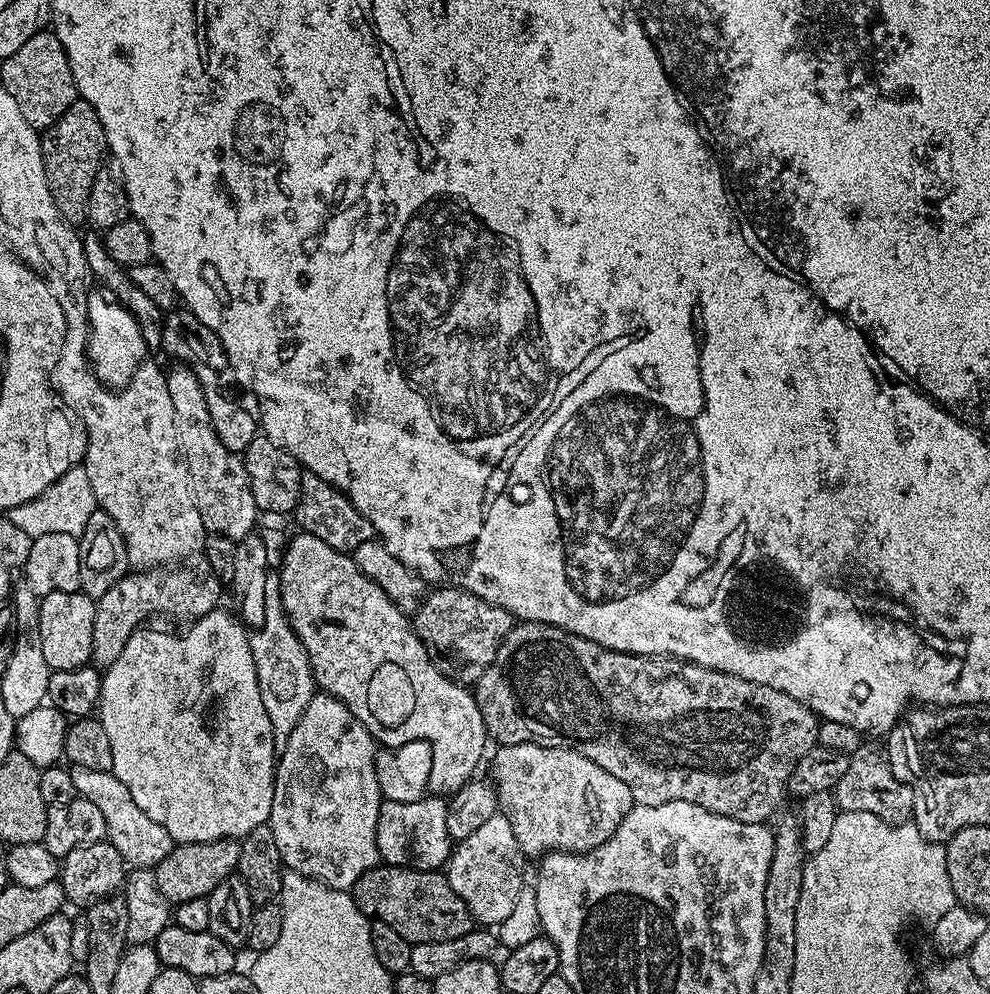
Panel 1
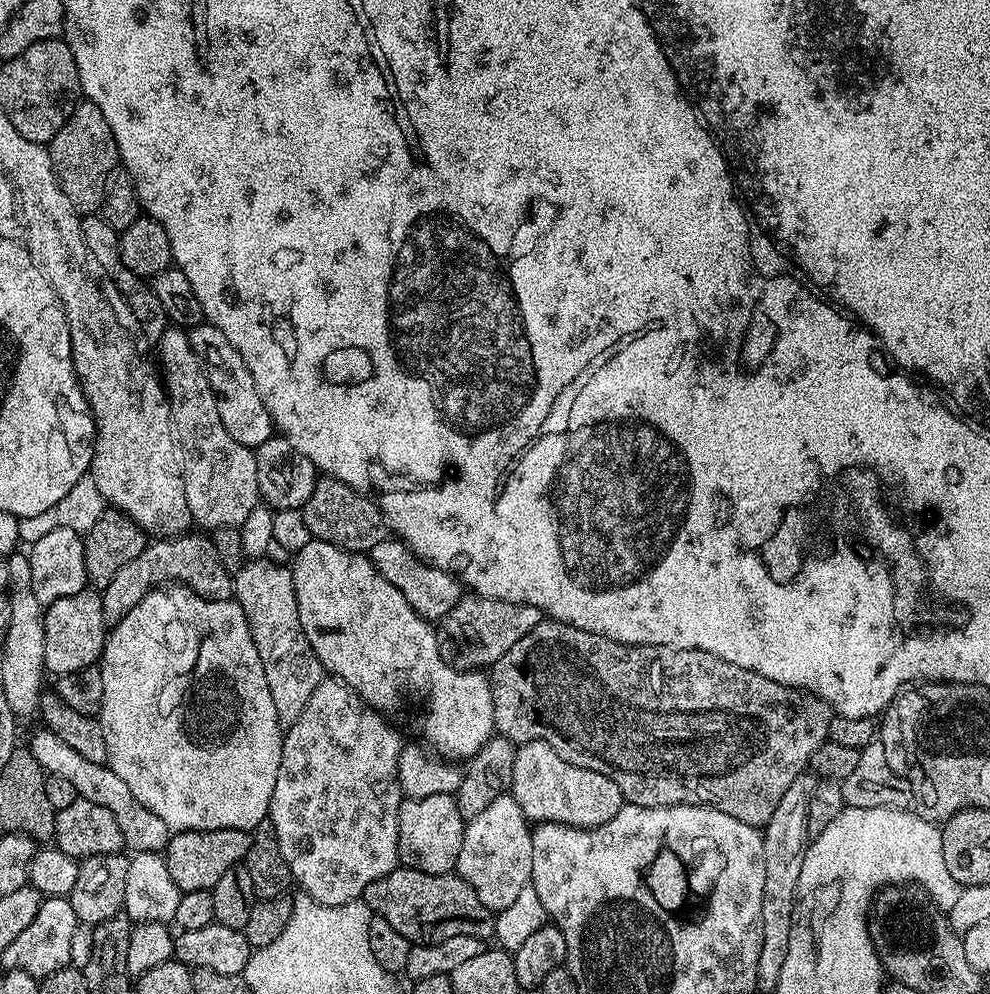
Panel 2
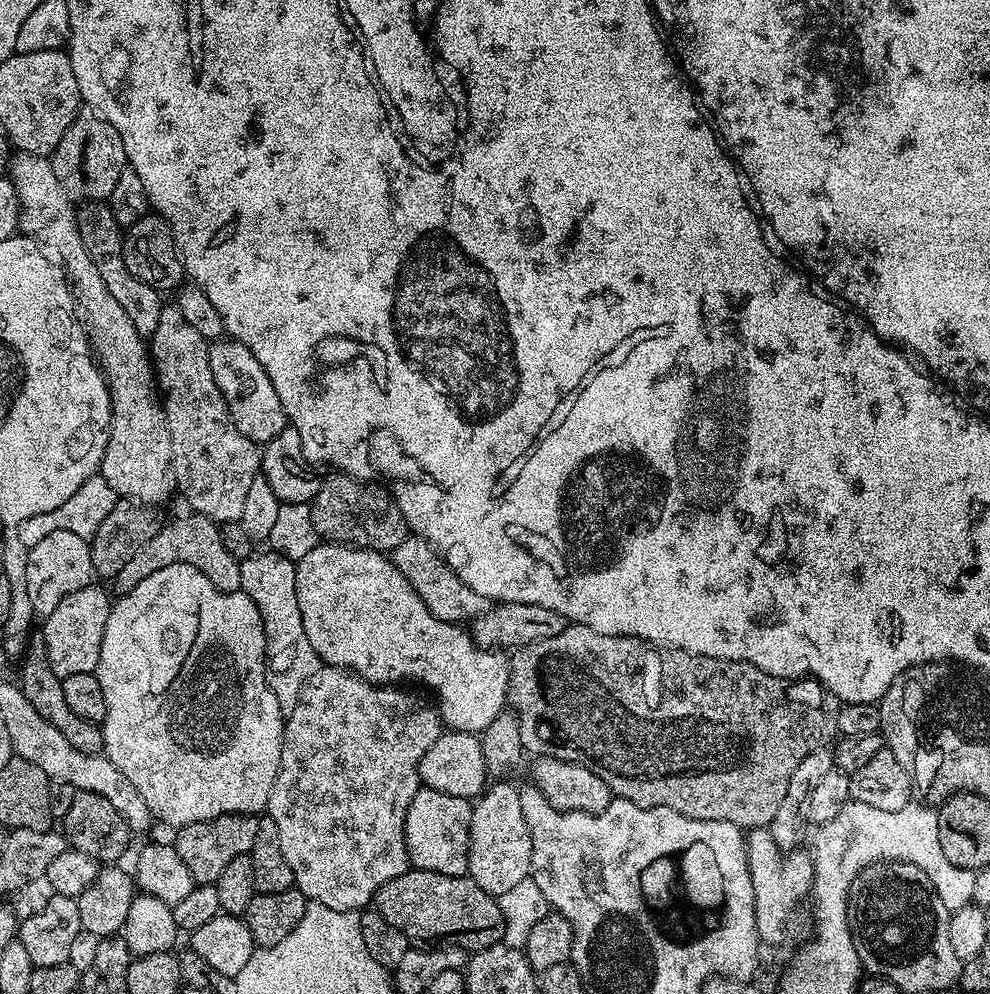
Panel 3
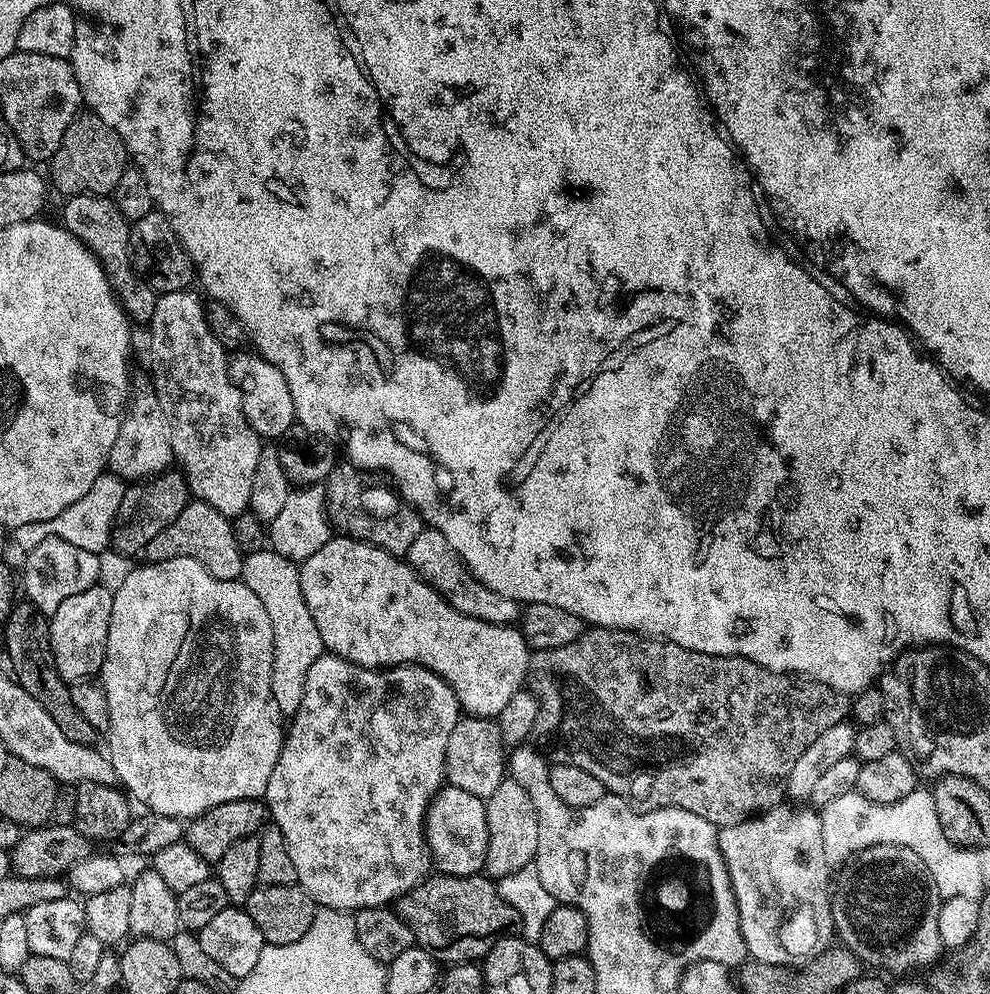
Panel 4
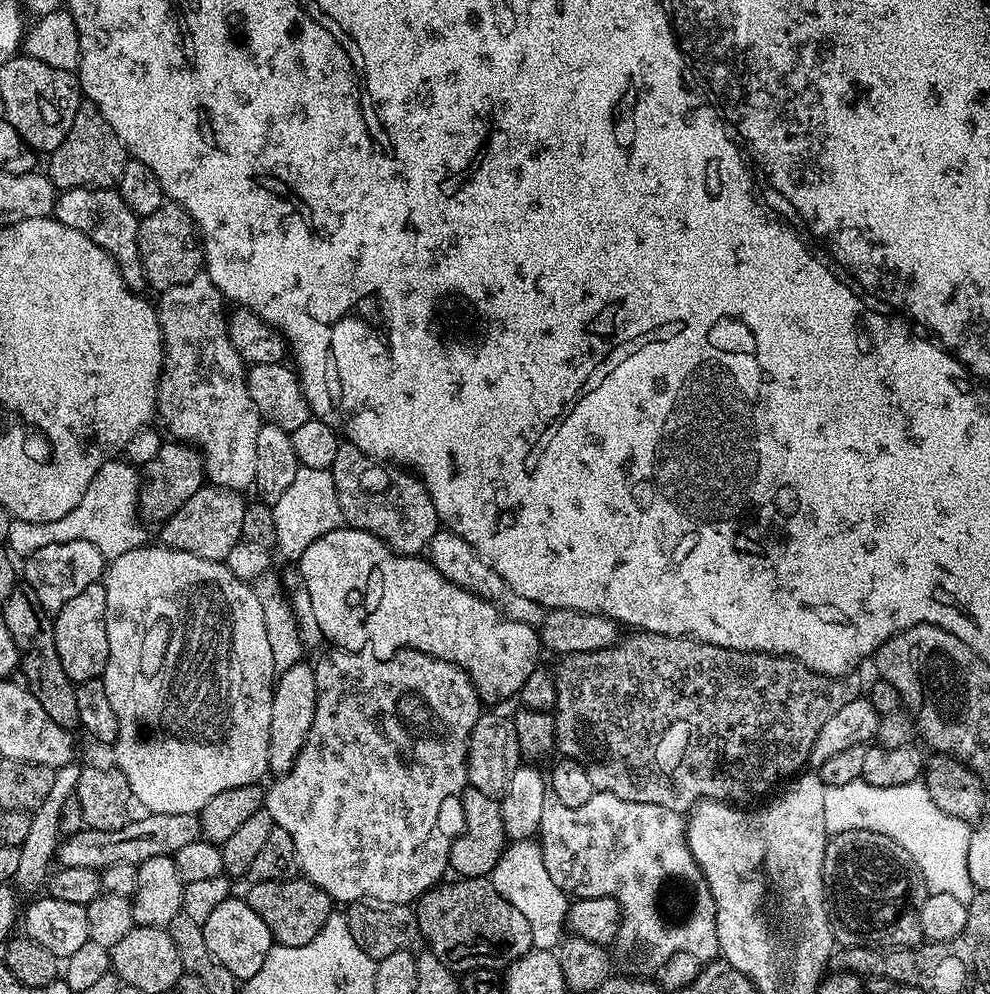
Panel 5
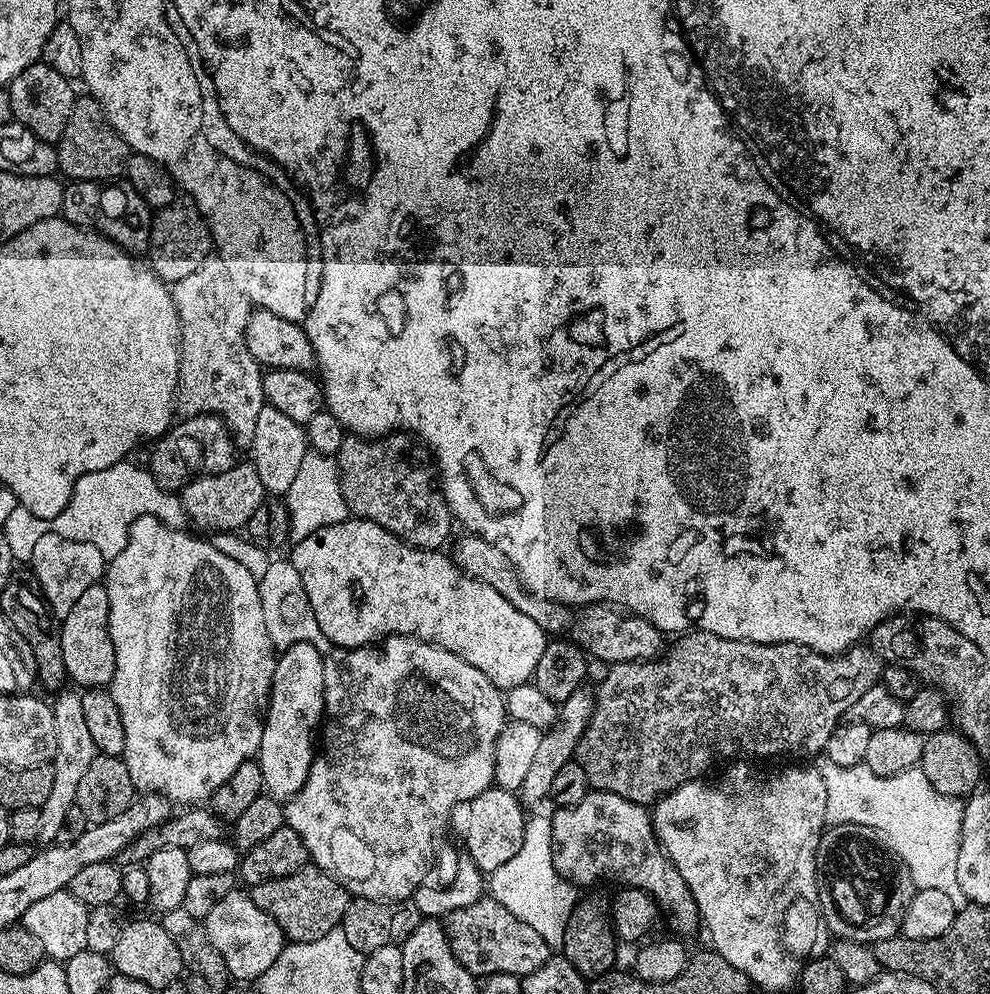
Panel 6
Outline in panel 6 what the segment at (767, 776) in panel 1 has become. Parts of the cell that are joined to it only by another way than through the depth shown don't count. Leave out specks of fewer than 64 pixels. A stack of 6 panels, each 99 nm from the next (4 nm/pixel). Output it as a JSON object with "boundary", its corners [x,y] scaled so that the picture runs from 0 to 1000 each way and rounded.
{"boundary":[[[706,634],[696,635],[688,639],[683,649],[676,651],[672,662],[662,664],[641,664],[631,668],[619,668],[613,673],[610,685],[606,688],[606,693],[601,693],[600,703],[602,712],[598,716],[598,721],[594,724],[592,734],[588,742],[582,748],[581,768],[592,775],[592,783],[595,790],[601,796],[615,797],[624,799],[641,809],[652,811],[662,810],[663,806],[674,797],[679,797],[686,789],[700,783],[707,783],[712,780],[711,777],[726,761],[739,761],[742,757],[753,757],[756,761],[828,761],[832,756],[834,746],[844,736],[846,729],[854,723],[857,717],[860,717],[863,706],[875,698],[889,683],[891,675],[891,665],[880,651],[862,650],[855,656],[846,660],[831,660],[822,654],[818,654],[809,648],[799,648],[790,646],[789,648],[767,648],[757,644],[738,644],[729,642],[725,638],[717,638]]]}

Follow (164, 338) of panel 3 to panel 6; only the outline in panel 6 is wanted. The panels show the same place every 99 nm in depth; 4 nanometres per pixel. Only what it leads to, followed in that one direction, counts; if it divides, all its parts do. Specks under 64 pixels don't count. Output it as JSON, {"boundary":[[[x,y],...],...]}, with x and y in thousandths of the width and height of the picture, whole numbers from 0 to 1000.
{"boundary":[[[215,256],[196,276],[173,287],[174,304],[180,312],[182,363],[177,413],[183,420],[220,419],[239,448],[254,448],[261,415],[269,405],[267,374],[248,348],[249,324],[257,313],[229,266]]]}

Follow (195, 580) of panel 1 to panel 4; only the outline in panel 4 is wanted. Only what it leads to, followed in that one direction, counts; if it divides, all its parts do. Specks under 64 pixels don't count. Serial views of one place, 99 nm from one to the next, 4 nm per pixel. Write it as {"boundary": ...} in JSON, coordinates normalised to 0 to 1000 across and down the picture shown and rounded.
{"boundary":[[[200,502],[191,505],[184,517],[180,517],[180,521],[176,521],[176,525],[168,529],[168,533],[156,537],[156,541],[149,546],[147,559],[151,564],[196,561],[196,565],[204,565],[204,569],[208,569],[208,573],[212,573],[216,581],[225,584],[241,584],[246,574],[246,559],[240,545],[236,545],[234,523],[216,513],[216,509]]]}

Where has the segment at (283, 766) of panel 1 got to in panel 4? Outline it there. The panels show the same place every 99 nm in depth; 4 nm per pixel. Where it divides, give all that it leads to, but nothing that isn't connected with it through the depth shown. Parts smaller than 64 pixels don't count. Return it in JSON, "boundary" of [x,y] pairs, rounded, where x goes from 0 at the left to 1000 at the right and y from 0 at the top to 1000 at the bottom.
{"boundary":[[[334,658],[322,660],[317,670],[313,670],[305,694],[305,706],[293,721],[287,749],[281,759],[281,767],[277,767],[277,779],[273,779],[273,787],[269,791],[266,804],[269,806],[269,817],[274,828],[279,829],[281,835],[285,835],[285,843],[289,843],[289,855],[293,859],[293,867],[297,867],[299,888],[315,900],[322,912],[359,919],[366,913],[392,911],[430,884],[437,868],[432,860],[432,848],[428,845],[428,821],[432,817],[432,808],[449,788],[451,746],[465,723],[467,713],[461,705],[459,694],[455,694],[452,686],[432,672],[423,672],[420,668],[401,668],[398,672],[387,674],[367,672],[349,662]]]}

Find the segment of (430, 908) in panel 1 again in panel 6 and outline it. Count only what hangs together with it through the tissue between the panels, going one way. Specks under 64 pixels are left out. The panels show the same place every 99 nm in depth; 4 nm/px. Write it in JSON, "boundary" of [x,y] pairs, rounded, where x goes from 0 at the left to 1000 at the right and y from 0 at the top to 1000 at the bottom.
{"boundary":[[[486,903],[483,907],[475,907],[475,911],[467,911],[467,915],[453,919],[447,936],[453,941],[453,951],[461,962],[461,967],[471,972],[471,976],[482,984],[495,980],[519,980],[528,984],[543,976],[556,963],[555,952],[544,940],[536,932],[531,932],[527,924],[519,924],[519,920],[511,915],[511,911],[496,903]]]}

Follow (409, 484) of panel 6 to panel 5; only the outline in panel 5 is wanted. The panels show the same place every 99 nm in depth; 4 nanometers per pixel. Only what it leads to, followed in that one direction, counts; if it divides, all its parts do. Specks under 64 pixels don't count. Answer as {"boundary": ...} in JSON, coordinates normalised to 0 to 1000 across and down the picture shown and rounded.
{"boundary":[[[351,445],[341,449],[333,474],[337,493],[341,493],[341,509],[351,530],[378,537],[405,559],[423,559],[431,552],[445,525],[423,479],[412,473],[397,473]]]}

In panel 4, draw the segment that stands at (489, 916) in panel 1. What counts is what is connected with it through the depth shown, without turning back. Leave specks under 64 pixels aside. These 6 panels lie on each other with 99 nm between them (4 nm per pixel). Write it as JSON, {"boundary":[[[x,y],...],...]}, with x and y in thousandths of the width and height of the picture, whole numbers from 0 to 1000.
{"boundary":[[[511,783],[503,791],[503,795],[499,795],[499,799],[493,801],[489,815],[493,836],[493,850],[489,863],[492,880],[504,883],[524,873],[534,872],[540,866],[543,855],[543,829],[531,795],[523,791],[521,785]]]}

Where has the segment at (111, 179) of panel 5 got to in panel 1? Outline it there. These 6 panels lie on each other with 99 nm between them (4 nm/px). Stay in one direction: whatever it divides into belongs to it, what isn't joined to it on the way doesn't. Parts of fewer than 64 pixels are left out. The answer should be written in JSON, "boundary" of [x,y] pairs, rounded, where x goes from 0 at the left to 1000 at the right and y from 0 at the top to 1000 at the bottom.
{"boundary":[[[80,99],[76,101],[67,111],[67,115],[59,119],[59,123],[43,130],[40,146],[46,171],[46,183],[51,187],[51,195],[63,219],[70,221],[74,227],[81,227],[81,224],[84,226],[89,220],[91,187],[95,187],[95,179],[107,161],[105,132],[103,123],[99,123],[99,115],[95,107]]]}

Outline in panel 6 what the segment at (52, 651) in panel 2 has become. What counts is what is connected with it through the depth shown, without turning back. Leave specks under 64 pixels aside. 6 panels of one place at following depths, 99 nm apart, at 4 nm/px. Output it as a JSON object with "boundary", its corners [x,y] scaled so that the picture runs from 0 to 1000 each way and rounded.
{"boundary":[[[104,587],[93,588],[75,610],[71,618],[60,625],[59,635],[63,646],[63,666],[67,666],[69,684],[78,693],[104,692],[115,682],[115,646],[111,646],[111,602]]]}

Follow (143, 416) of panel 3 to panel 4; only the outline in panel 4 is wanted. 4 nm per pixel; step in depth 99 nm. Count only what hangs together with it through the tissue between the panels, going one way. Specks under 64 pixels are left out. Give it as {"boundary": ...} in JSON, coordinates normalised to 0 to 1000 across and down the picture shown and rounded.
{"boundary":[[[145,388],[132,395],[125,411],[125,423],[121,426],[119,441],[115,441],[115,449],[109,458],[109,471],[112,478],[121,480],[126,485],[141,485],[146,481],[157,481],[173,472],[176,467],[174,450],[172,449],[172,433],[168,429],[168,416],[164,416],[164,408],[153,389]]]}

